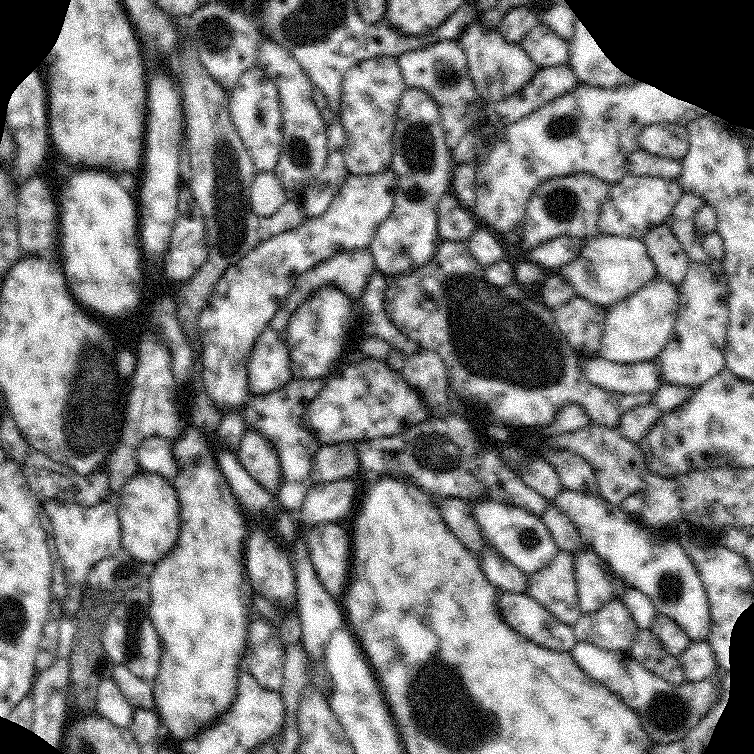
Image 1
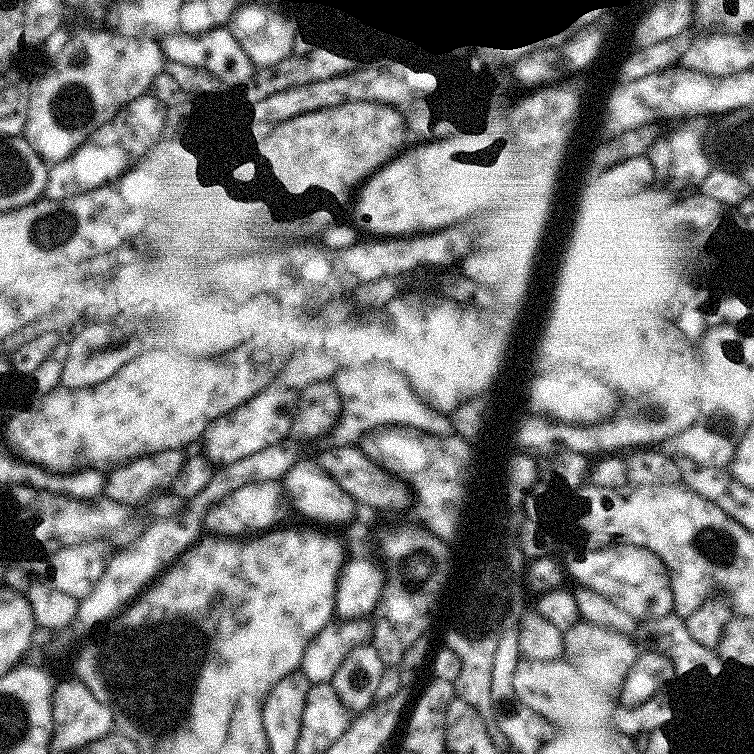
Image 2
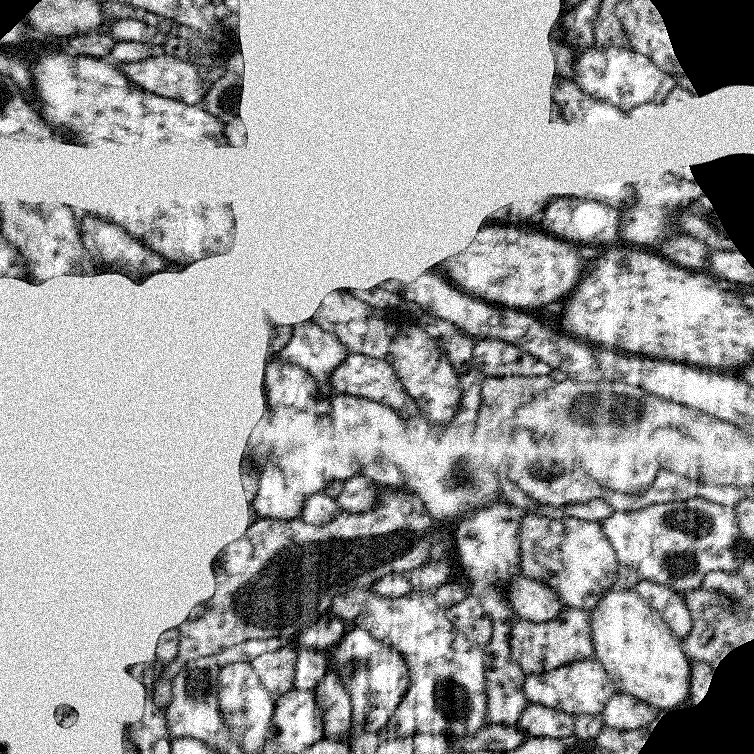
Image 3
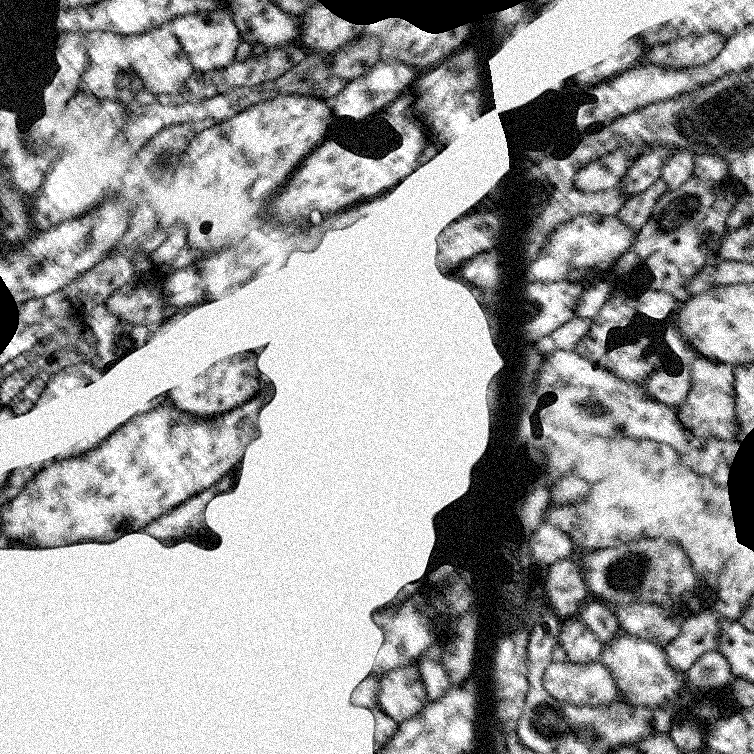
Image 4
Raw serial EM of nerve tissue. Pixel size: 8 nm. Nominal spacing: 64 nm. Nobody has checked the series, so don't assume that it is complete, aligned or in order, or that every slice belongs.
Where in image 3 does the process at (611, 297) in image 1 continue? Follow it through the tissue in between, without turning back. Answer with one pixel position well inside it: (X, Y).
(296, 726)

